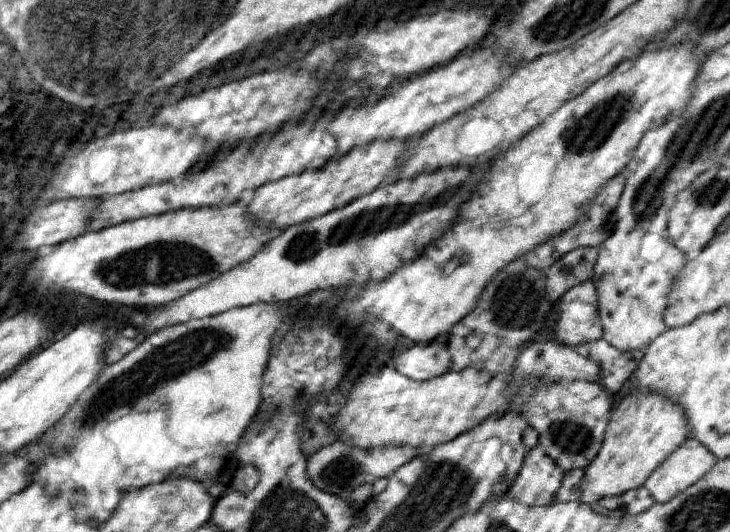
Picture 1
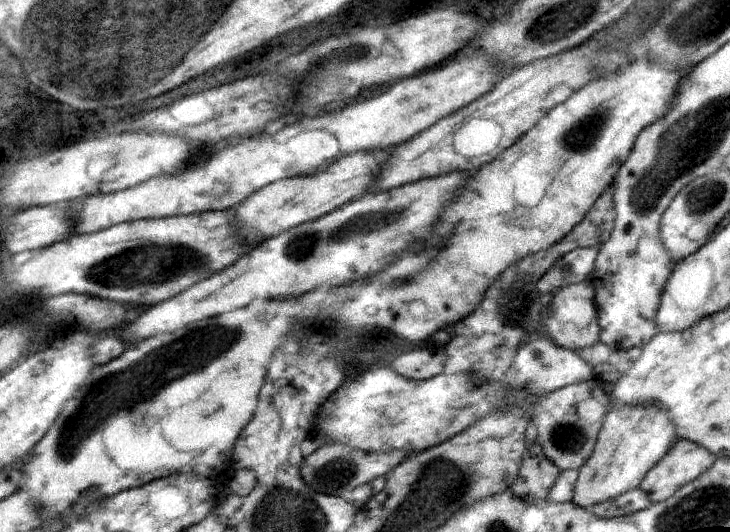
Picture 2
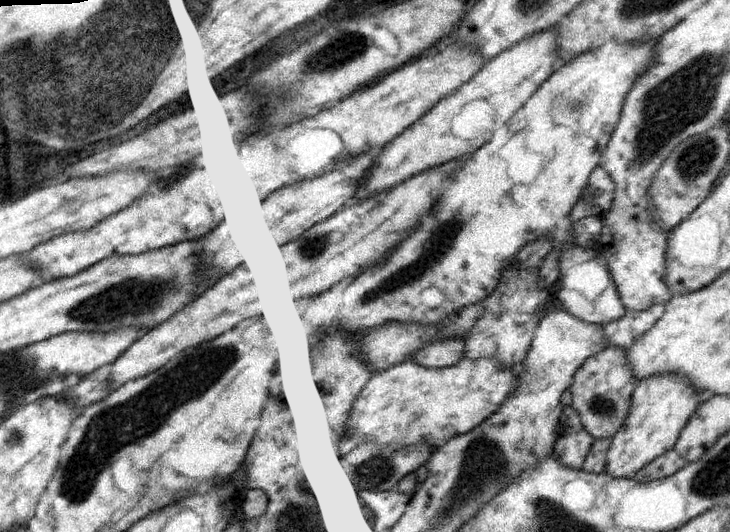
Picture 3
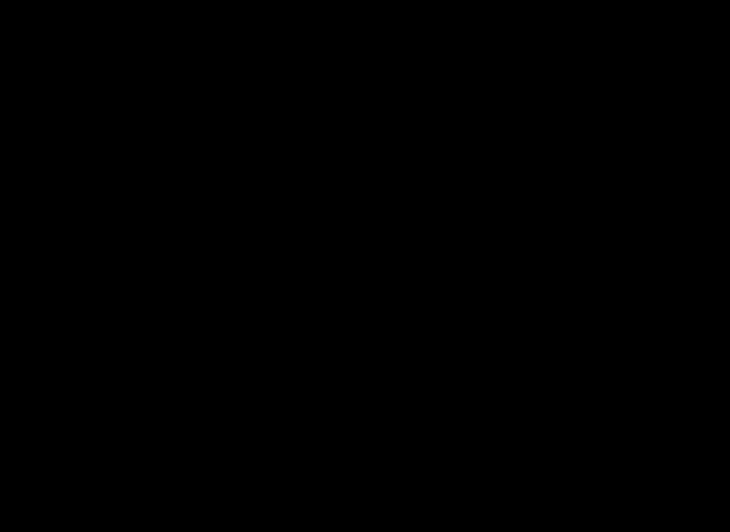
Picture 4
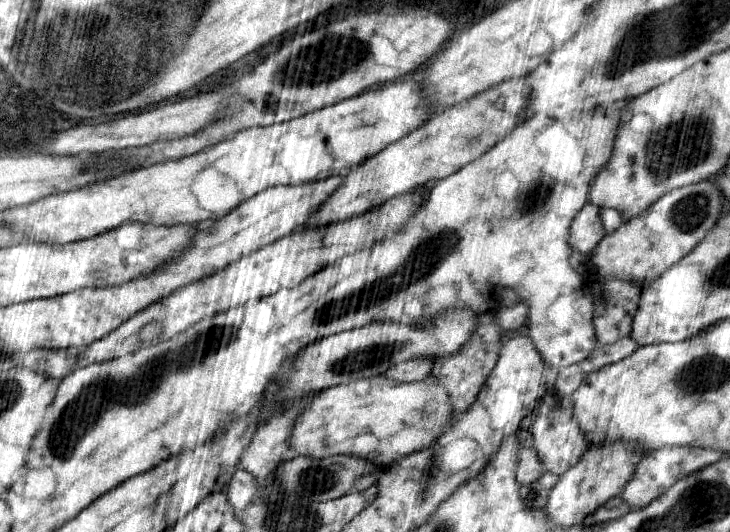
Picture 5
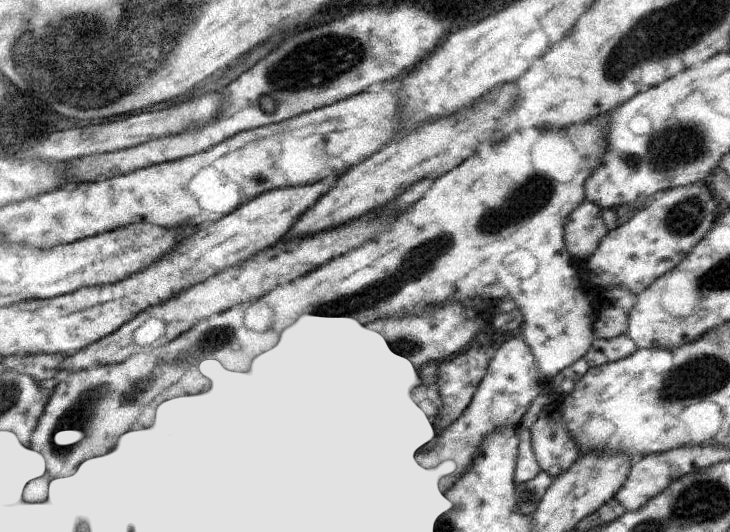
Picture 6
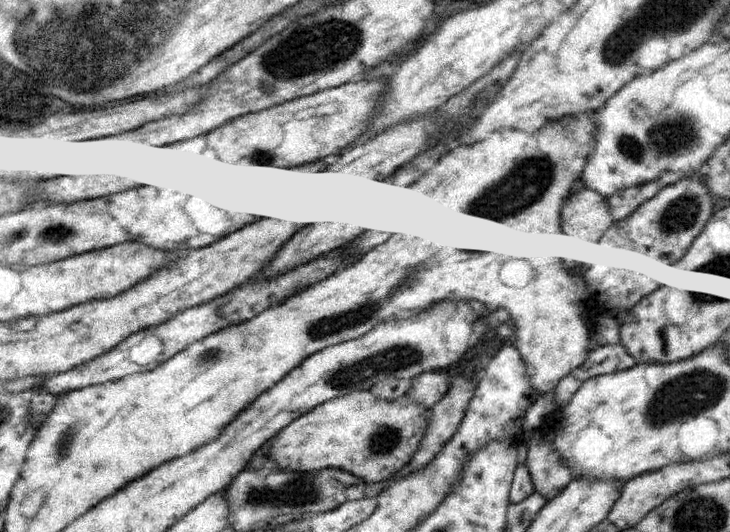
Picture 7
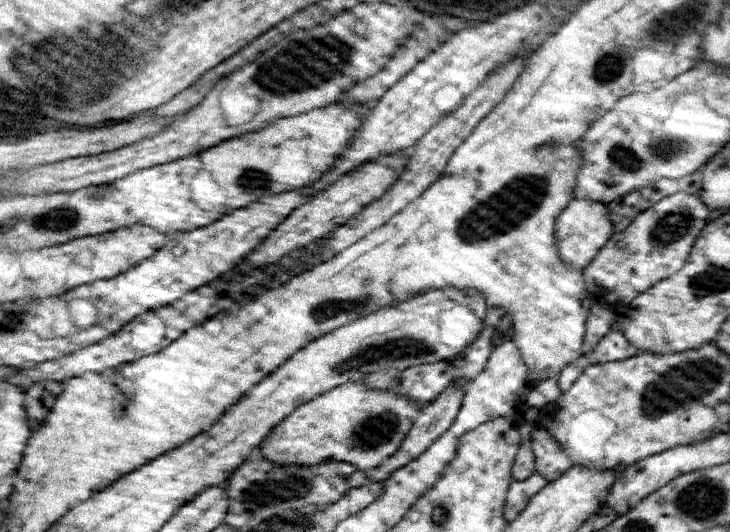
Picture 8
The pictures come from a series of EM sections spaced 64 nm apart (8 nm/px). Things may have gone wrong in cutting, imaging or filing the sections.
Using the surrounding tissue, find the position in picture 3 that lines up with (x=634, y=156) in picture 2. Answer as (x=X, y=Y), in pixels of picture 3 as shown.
(x=629, y=120)

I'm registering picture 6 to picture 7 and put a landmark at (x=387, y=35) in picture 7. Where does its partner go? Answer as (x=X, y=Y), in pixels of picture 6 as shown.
(x=384, y=51)

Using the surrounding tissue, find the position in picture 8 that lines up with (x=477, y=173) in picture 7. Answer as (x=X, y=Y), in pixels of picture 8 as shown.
(x=474, y=192)

